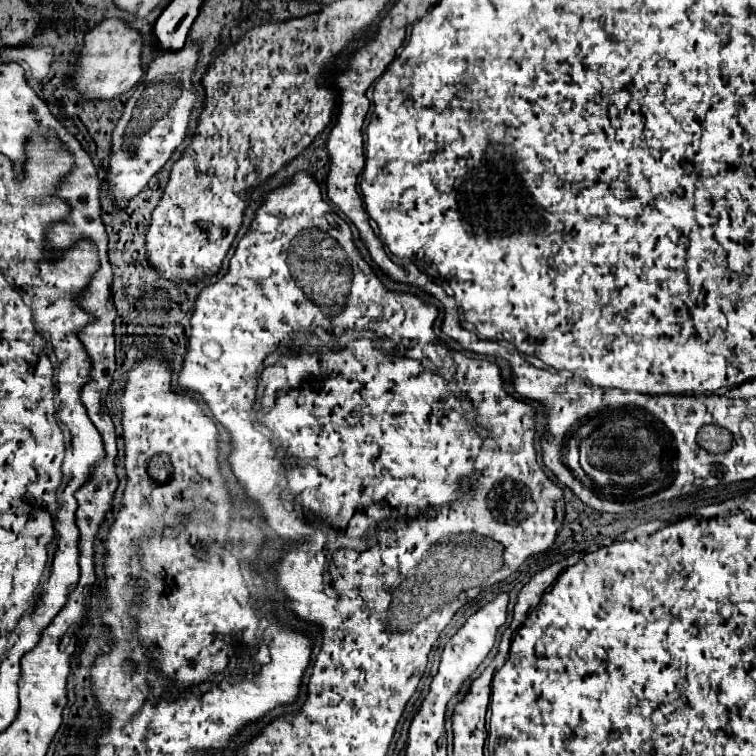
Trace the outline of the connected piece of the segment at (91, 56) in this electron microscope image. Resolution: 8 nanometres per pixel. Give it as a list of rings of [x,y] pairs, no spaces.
[[[105,19],[85,35],[79,69],[73,75],[73,85],[91,99],[113,99],[139,83],[143,77],[141,67],[143,35],[139,29],[129,27],[123,19]]]

